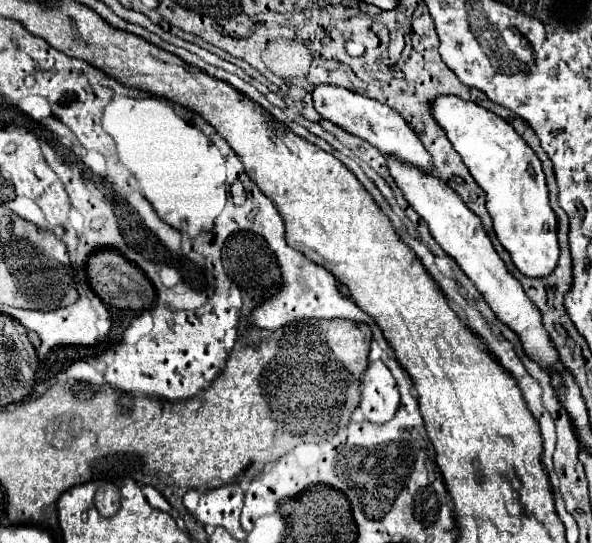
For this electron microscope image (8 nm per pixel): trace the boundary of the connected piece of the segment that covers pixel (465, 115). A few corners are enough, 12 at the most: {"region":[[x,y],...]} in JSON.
{"region":[[475,102],[431,110],[517,270],[551,274],[557,216],[537,154]]}

